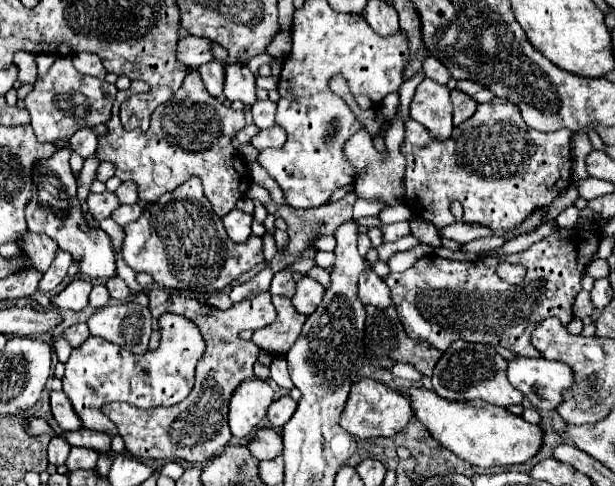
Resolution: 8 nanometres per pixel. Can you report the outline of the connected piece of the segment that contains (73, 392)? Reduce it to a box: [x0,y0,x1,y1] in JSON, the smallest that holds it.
[63,313,205,437]

